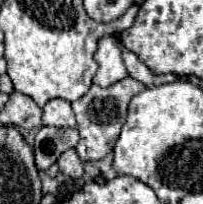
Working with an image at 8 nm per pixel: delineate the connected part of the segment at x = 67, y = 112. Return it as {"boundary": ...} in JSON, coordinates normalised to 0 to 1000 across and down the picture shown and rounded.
{"boundary":[[[261,480],[212,520],[212,608],[291,627],[369,627],[369,559],[350,510],[300,480]]]}

